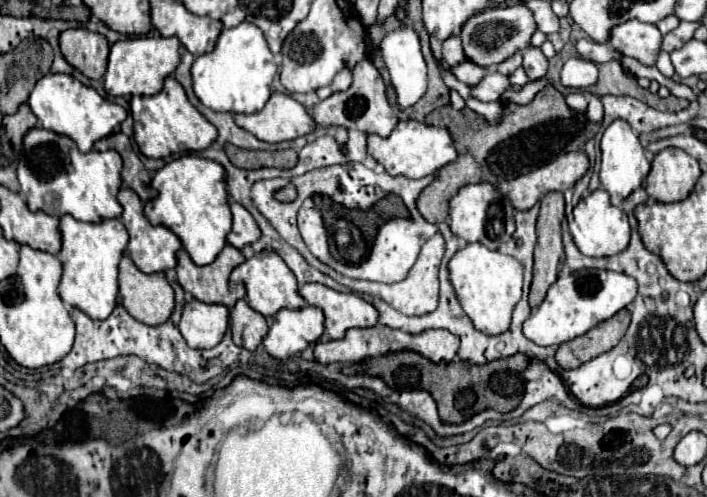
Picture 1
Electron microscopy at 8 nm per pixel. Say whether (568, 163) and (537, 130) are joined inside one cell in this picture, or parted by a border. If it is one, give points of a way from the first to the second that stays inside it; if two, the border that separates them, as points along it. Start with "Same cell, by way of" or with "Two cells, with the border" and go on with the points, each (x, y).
Two cells, with the border (524, 174), (528, 174), (530, 171), (537, 170), (537, 168), (553, 162), (553, 160), (560, 158), (563, 154), (567, 154), (567, 152), (583, 150)

